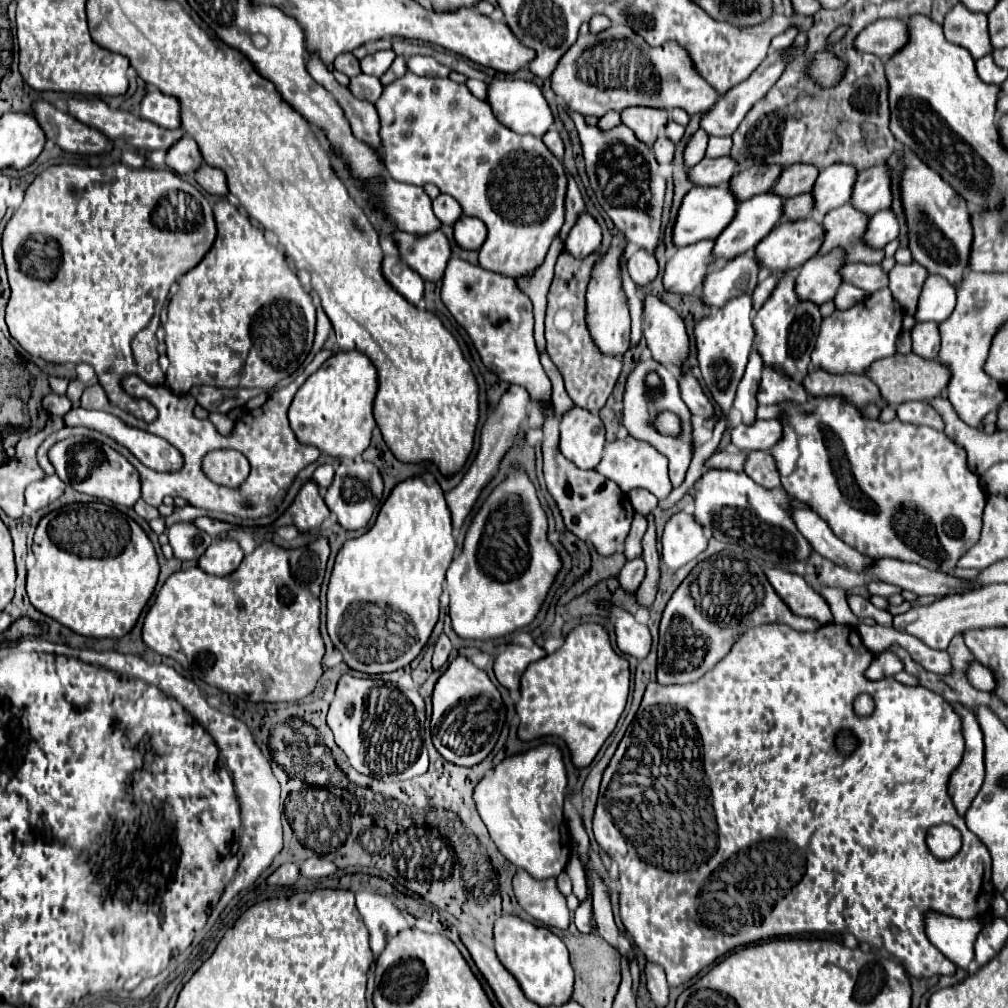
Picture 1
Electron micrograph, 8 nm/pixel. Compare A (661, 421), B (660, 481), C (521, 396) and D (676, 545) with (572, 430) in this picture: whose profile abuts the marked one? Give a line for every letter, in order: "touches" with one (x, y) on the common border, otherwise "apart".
A: apart
B: touches (601, 456)
C: apart
D: apart

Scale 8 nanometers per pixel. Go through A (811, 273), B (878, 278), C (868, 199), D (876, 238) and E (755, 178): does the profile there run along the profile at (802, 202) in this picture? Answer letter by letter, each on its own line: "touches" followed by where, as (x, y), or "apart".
A: apart
B: apart
C: apart
D: apart
E: apart

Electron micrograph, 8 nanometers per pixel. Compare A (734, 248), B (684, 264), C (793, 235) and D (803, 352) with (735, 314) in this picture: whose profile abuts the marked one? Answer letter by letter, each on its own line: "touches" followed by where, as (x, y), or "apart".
A: apart
B: apart
C: apart
D: touches (753, 329)

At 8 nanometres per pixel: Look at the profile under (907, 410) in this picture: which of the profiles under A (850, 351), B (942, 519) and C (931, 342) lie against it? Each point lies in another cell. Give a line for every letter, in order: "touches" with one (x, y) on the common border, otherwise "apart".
A: apart
B: touches (918, 424)
C: apart

